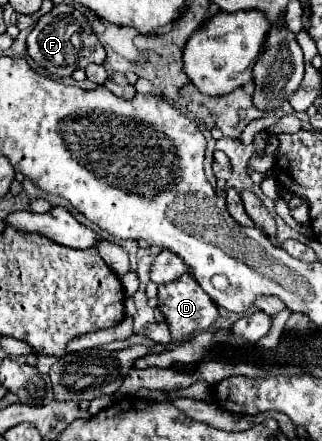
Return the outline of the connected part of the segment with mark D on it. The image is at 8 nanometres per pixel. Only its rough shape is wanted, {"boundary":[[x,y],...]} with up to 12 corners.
{"boundary":[[192,274],[158,288],[174,340],[218,320],[214,300]]}

